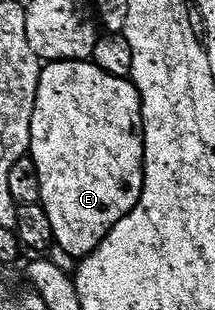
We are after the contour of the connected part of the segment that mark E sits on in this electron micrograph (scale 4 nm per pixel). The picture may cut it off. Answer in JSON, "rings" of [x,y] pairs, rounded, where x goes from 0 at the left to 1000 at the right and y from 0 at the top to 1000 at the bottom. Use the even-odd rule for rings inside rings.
{"rings":[[[228,194],[191,216],[177,290],[158,303],[158,368],[140,368],[140,458],[126,500],[177,548],[177,655],[233,703],[242,771],[349,832],[405,826],[474,768],[633,661],[670,571],[670,435],[651,429],[651,306],[586,245],[493,239],[400,194]]]}

